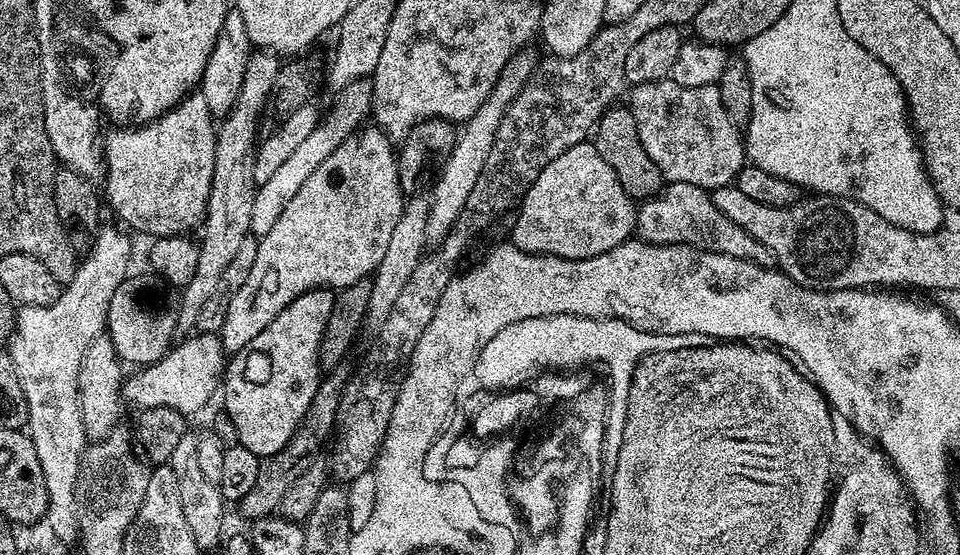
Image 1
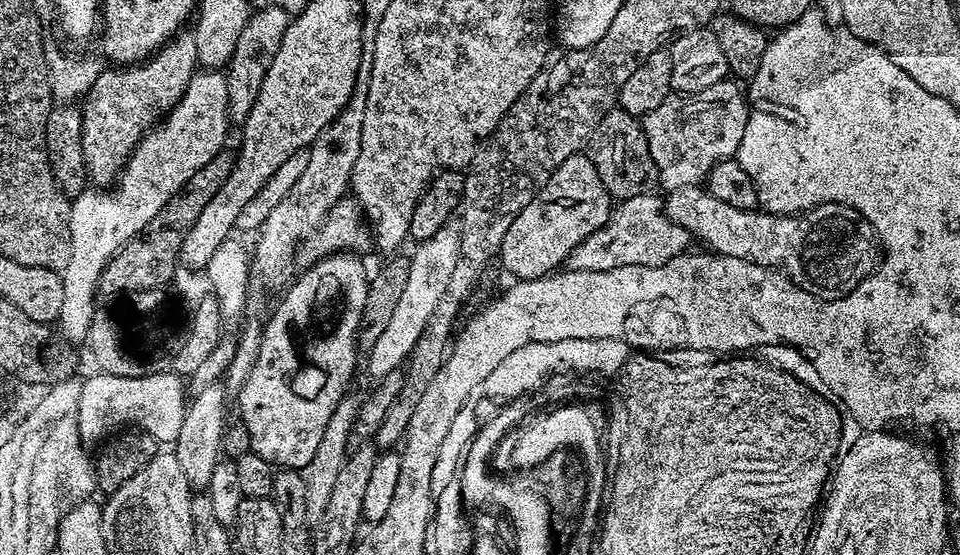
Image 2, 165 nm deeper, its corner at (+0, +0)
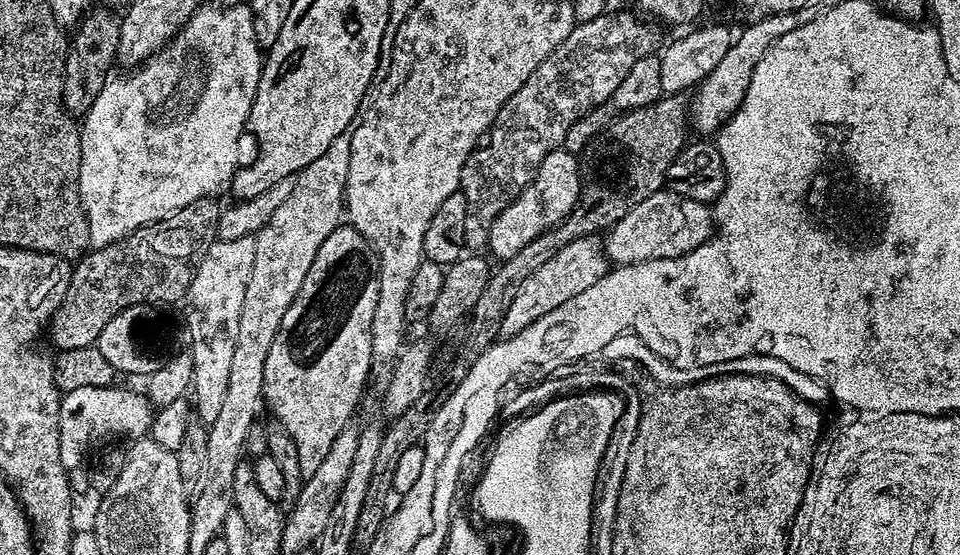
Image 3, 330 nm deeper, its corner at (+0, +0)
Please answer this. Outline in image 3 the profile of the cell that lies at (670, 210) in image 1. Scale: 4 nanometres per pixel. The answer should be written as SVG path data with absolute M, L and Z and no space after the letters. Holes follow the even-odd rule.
M599 235L583 236L562 246L562 250L558 250L558 254L550 258L550 262L538 266L538 270L534 270L528 275L526 282L518 286L518 294L514 294L510 306L506 306L500 336L507 338L526 330L526 326L530 326L530 322L538 322L542 314L550 314L550 310L562 306L562 302L578 298L578 294L586 290L586 286L594 286L594 282L598 282L598 278L605 276L609 270L610 261L604 255L604 245Z

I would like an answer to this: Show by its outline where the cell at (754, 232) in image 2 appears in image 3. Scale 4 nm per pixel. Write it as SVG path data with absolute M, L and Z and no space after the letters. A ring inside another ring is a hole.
M661 190L638 202L638 206L634 206L634 210L626 214L626 218L622 218L613 228L608 229L603 241L604 255L616 266L678 258L705 244L713 231L714 212L709 205Z

